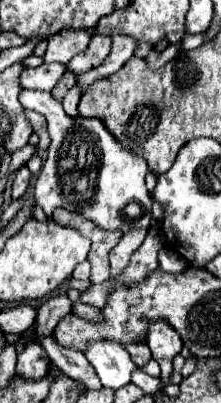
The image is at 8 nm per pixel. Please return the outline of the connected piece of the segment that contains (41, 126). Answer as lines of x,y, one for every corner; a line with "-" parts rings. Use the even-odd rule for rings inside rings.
26,110
24,114
26,114
26,120
32,124
34,132
38,134
38,138
40,138
38,148
40,148
40,150
46,150
48,144
50,144
50,136
48,136
48,132
46,132
46,118
44,118
42,114
36,114
36,112
30,112
30,110

